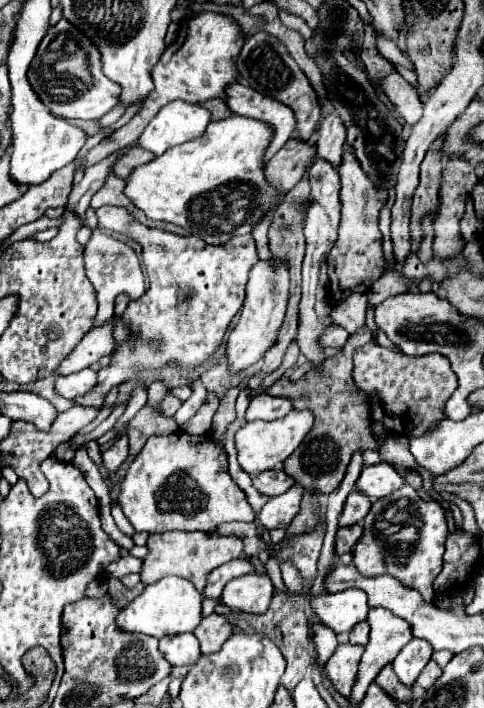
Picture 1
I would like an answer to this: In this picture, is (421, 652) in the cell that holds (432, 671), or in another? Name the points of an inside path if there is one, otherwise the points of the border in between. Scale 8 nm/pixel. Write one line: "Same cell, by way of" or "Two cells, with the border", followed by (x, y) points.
Two cells, with the border (416, 685), (416, 681), (419, 677), (419, 674), (421, 674), (421, 672), (425, 669), (425, 666), (432, 659)

